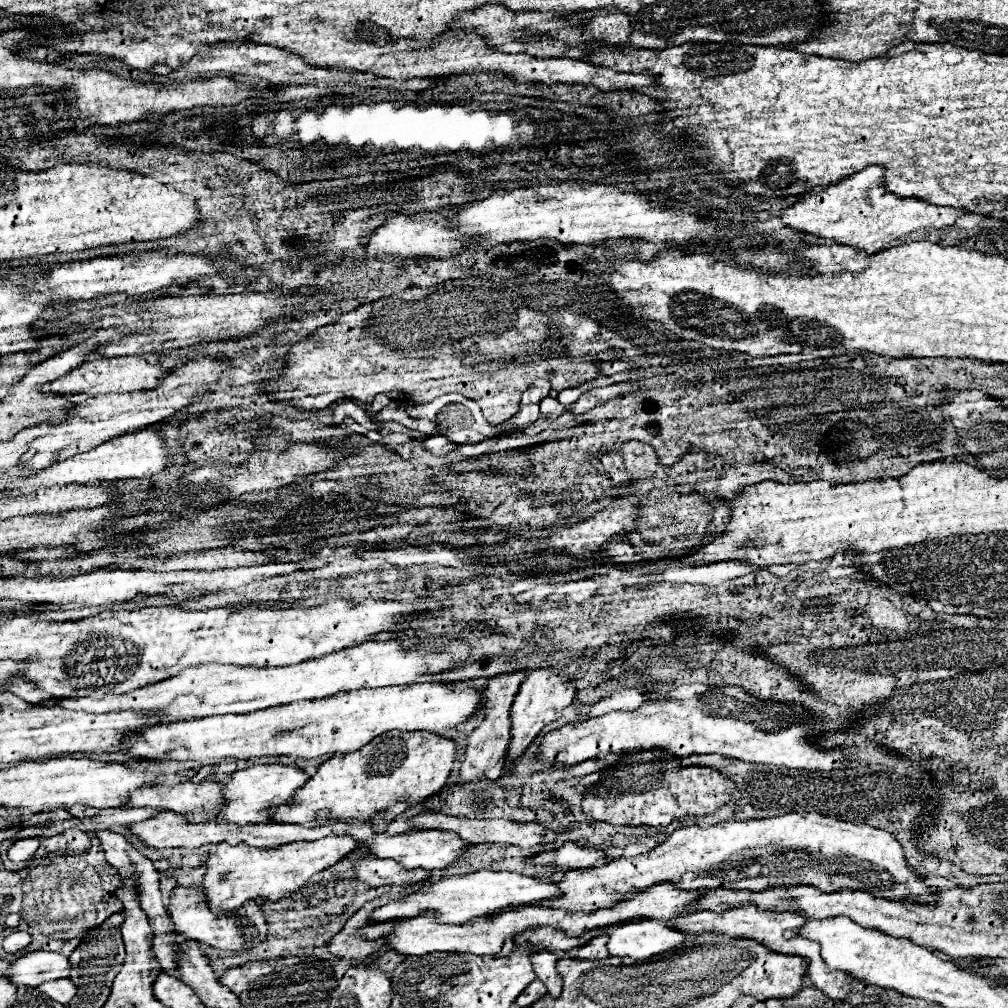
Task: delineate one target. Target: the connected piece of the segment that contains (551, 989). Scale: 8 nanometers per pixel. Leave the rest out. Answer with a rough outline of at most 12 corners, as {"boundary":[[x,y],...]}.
{"boundary":[[534,951],[530,963],[552,997],[562,991],[556,973],[562,953]]}

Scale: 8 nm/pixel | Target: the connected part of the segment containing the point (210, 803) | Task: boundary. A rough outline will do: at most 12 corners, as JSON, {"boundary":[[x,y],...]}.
{"boundary":[[216,779],[136,789],[130,807],[198,815],[220,809]]}

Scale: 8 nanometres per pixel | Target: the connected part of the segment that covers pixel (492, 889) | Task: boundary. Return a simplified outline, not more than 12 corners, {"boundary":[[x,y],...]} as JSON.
{"boundary":[[482,869],[428,881],[372,921],[416,917],[464,925],[560,897],[556,883]]}

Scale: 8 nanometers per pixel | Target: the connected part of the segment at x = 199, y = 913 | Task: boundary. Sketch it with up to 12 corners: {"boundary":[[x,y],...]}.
{"boundary":[[176,887],[176,933],[248,951],[268,937],[256,901],[216,917],[200,887]]}

